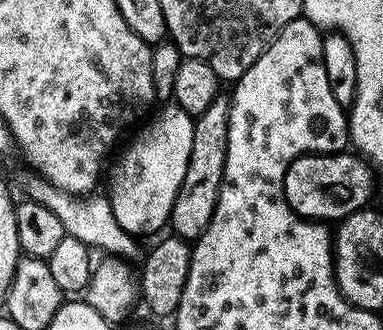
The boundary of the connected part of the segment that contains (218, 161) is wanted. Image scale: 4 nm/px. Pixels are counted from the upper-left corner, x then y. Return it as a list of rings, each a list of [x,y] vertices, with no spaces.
[[[219,96],[208,106],[207,111],[194,118],[188,172],[184,172],[180,192],[176,192],[176,200],[172,204],[168,223],[169,229],[174,229],[171,231],[179,238],[197,240],[208,228],[212,220],[212,212],[216,212],[216,200],[220,196],[220,188],[224,180],[224,164],[228,156],[229,120],[230,100],[226,96]]]

